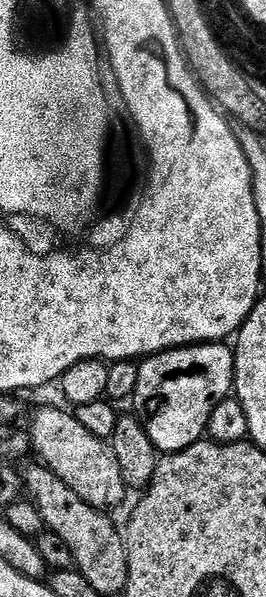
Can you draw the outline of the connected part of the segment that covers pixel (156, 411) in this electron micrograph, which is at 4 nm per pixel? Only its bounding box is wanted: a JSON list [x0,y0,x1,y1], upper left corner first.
[134,341,236,453]

